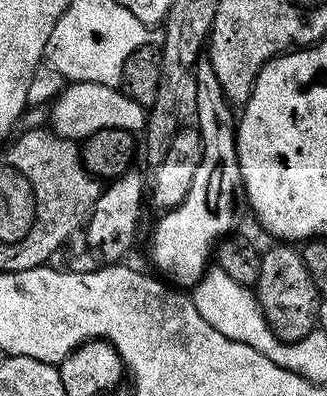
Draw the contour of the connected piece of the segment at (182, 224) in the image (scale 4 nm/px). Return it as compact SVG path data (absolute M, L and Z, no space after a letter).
M202 53L196 58L193 68L196 81L196 103L194 114L199 115L199 164L193 173L189 193L178 207L170 208L158 221L151 241L151 257L156 267L179 289L193 289L206 274L207 261L210 262L218 239L237 234L249 235L255 230L250 210L235 211L241 207L244 194L239 149L237 146L237 115L228 99L221 81L217 79L217 69L213 69L210 54Z

